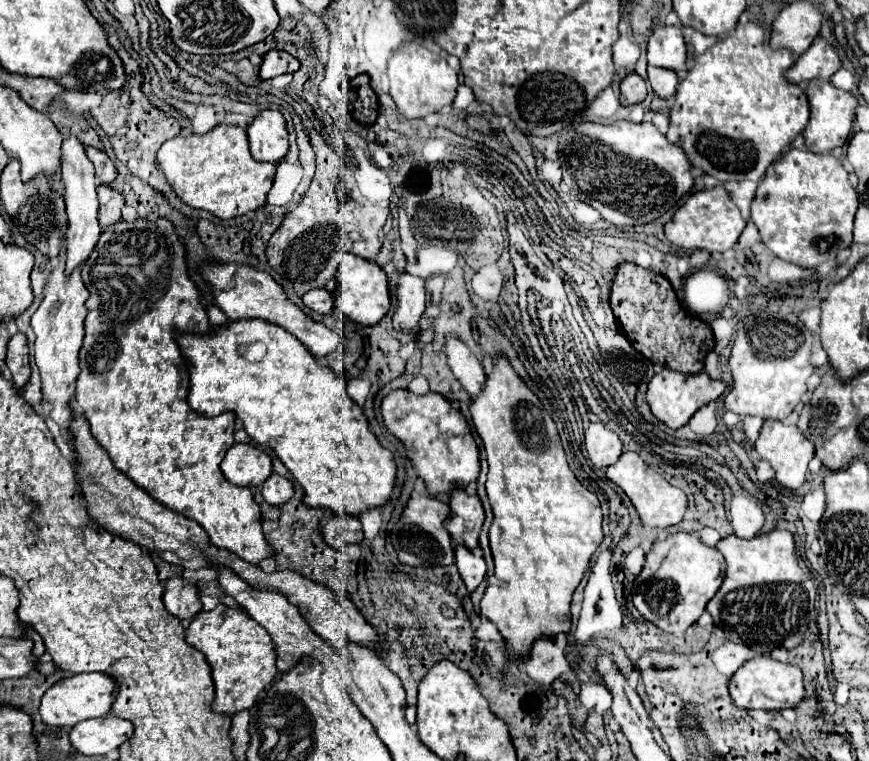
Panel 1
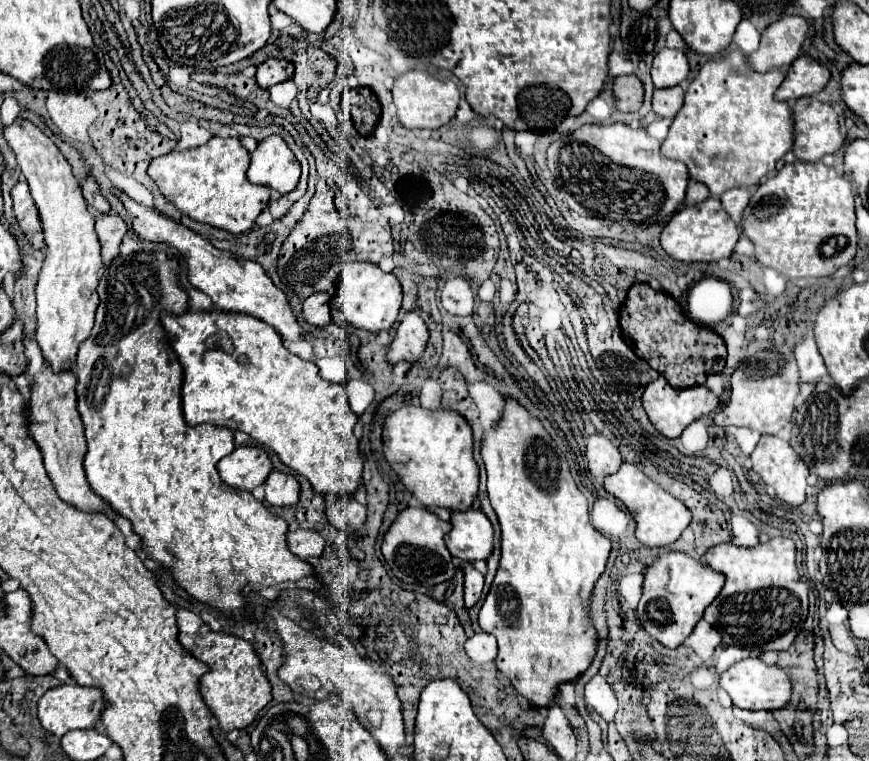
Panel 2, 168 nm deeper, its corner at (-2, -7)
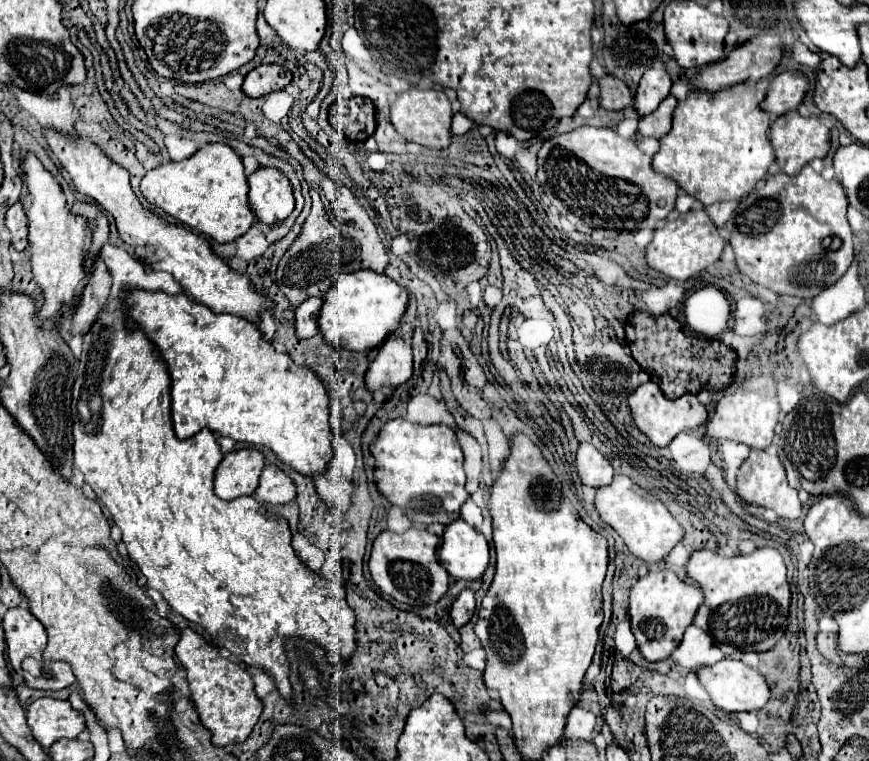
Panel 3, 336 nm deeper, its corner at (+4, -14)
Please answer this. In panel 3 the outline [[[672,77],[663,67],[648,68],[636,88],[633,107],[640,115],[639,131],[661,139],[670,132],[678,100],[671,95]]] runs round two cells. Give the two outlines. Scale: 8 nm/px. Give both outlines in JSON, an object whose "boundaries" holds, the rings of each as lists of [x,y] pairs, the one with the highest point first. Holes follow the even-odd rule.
{"boundaries":[[[[648,68],[633,94],[633,107],[637,113],[643,116],[655,111],[670,95],[672,83],[672,77],[666,68]]],[[[668,95],[660,106],[648,115],[640,116],[639,131],[644,136],[661,139],[664,134],[670,132],[673,123],[673,113],[678,104],[674,95]]]]}

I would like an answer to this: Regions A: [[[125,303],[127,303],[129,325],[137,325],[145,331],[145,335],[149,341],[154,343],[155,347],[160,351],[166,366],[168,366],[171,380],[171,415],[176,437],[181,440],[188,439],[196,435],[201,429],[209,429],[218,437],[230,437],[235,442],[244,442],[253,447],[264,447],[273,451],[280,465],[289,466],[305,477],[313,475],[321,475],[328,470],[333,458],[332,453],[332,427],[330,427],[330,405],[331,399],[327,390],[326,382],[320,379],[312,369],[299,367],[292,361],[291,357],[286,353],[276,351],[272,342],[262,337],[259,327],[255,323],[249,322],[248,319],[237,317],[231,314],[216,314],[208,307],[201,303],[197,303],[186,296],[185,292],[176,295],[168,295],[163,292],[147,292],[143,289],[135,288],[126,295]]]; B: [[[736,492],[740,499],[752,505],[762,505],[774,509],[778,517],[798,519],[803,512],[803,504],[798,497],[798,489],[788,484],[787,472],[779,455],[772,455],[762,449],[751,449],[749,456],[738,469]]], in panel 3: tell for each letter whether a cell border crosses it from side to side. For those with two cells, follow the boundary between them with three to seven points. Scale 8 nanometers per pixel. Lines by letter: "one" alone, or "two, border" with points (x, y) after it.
A: one
B: one

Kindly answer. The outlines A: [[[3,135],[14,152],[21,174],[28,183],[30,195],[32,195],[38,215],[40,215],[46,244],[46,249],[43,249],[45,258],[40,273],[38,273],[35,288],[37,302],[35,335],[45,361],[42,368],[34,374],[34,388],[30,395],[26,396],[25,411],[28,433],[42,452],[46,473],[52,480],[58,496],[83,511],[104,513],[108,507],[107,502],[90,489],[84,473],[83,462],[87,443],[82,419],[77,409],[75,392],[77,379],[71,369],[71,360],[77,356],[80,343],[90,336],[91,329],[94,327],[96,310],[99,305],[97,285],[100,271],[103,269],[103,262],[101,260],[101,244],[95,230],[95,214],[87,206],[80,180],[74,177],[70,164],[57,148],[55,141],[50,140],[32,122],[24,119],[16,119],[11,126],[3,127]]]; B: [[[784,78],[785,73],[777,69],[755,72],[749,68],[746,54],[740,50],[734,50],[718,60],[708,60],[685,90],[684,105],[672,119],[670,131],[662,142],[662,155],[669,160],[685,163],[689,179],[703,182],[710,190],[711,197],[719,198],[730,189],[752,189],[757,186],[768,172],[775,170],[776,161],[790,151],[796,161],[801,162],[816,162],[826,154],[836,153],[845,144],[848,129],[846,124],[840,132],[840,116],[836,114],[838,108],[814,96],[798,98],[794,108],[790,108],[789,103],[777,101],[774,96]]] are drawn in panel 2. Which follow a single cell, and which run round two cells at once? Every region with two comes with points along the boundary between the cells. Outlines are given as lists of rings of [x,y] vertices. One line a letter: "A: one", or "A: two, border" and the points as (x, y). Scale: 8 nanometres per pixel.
A: two, border (45, 361), (53, 371), (70, 369)
B: two, border (791, 108), (793, 119), (791, 150)

